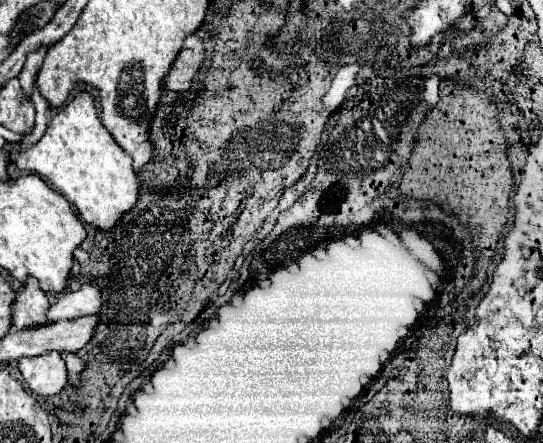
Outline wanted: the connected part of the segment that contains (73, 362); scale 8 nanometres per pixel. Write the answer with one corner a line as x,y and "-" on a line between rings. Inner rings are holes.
61,351
61,357
63,357
63,361
67,363
67,371
71,373
69,385
71,385
71,387
79,387
81,373
83,373
83,369
85,369
85,361
81,361
81,357
77,357
77,355
71,353
71,351

